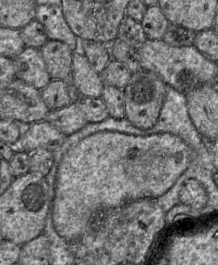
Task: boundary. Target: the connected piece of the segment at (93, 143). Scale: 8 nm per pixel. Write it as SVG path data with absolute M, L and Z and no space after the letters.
M100 131L85 137L65 153L58 167L53 209L57 234L67 242L76 241L99 211L143 198L160 197L192 160L190 147L171 133L135 136Z

